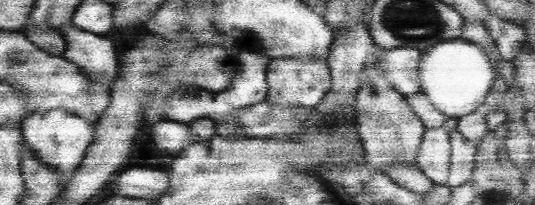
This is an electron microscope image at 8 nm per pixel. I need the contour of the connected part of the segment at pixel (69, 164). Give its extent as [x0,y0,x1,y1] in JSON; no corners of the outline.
[23,109,95,179]

